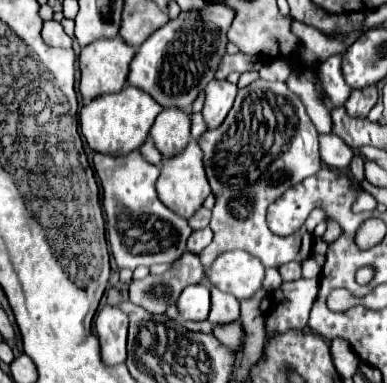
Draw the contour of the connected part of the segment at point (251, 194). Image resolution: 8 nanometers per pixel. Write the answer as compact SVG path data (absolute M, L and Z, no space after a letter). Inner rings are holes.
M257 80L251 86L239 90L237 100L229 110L225 122L219 128L207 130L199 138L199 146L205 154L203 162L211 190L217 198L209 224L215 236L213 242L199 254L205 270L209 270L215 258L227 250L251 252L263 262L265 268L281 268L291 260L307 260L313 252L313 228L325 220L325 212L321 208L315 208L305 226L291 236L273 234L265 222L265 210L279 192L285 192L293 184L299 184L307 176L313 176L321 170L319 134L311 118L307 116L301 98L293 94L285 82ZM269 106L275 106L275 110L283 110L275 112L275 124L267 122ZM267 126L271 126L273 132L269 132ZM253 150L257 156L251 156Z

